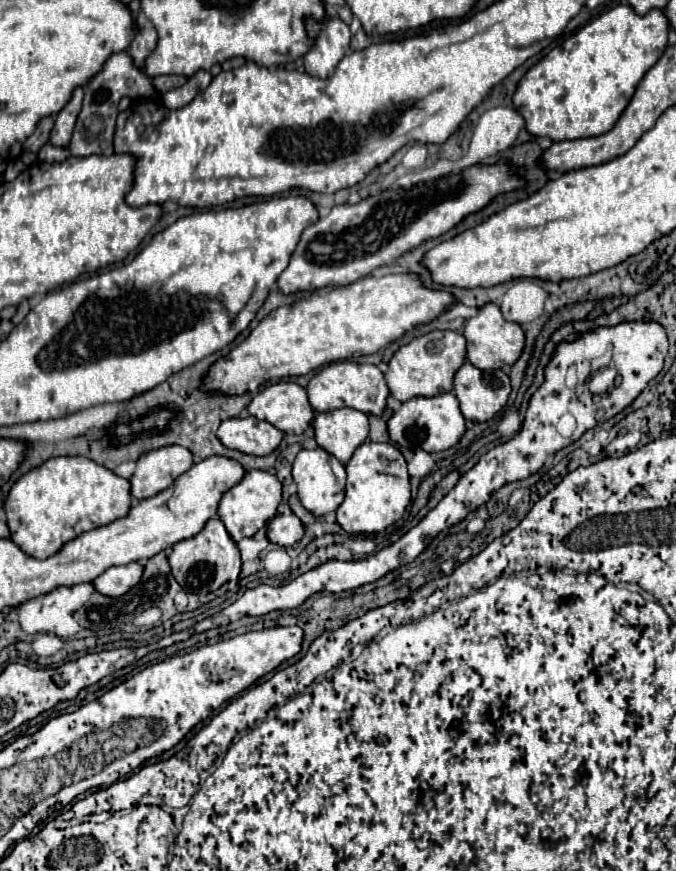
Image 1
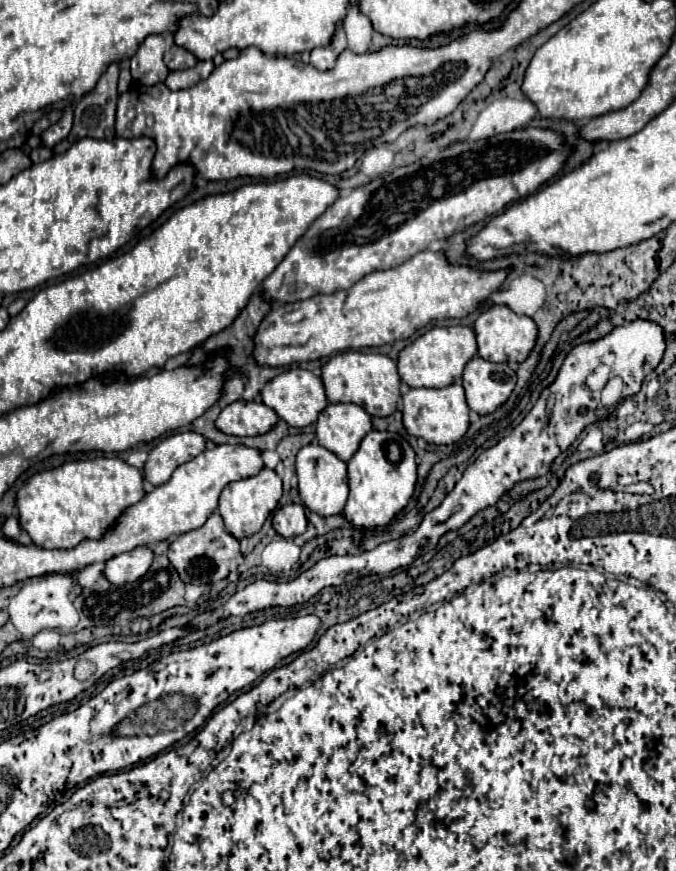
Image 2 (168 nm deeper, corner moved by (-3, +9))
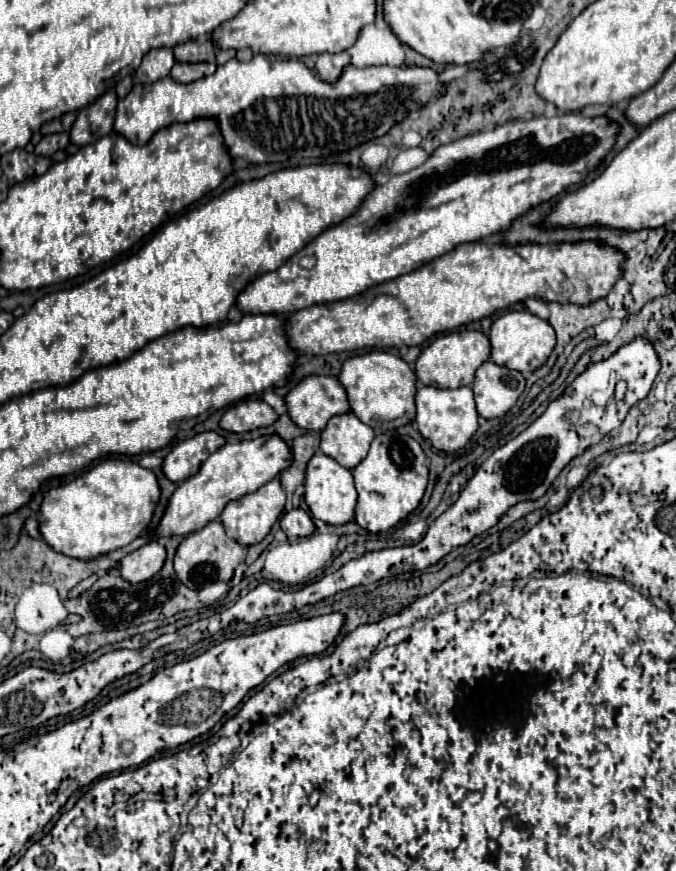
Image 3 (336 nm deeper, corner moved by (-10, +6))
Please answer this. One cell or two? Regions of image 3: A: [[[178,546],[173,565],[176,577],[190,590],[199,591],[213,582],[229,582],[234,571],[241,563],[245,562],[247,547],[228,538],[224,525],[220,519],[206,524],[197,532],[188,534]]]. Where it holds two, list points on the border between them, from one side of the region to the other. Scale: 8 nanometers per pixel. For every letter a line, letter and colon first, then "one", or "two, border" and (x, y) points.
A: one

